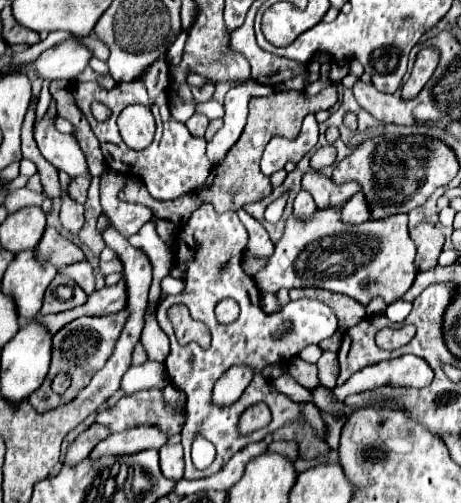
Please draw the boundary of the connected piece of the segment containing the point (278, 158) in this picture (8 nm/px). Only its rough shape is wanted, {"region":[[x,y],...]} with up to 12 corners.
{"region":[[305,117],[297,139],[273,137],[260,161],[271,176],[301,161],[317,145],[319,123]]}

